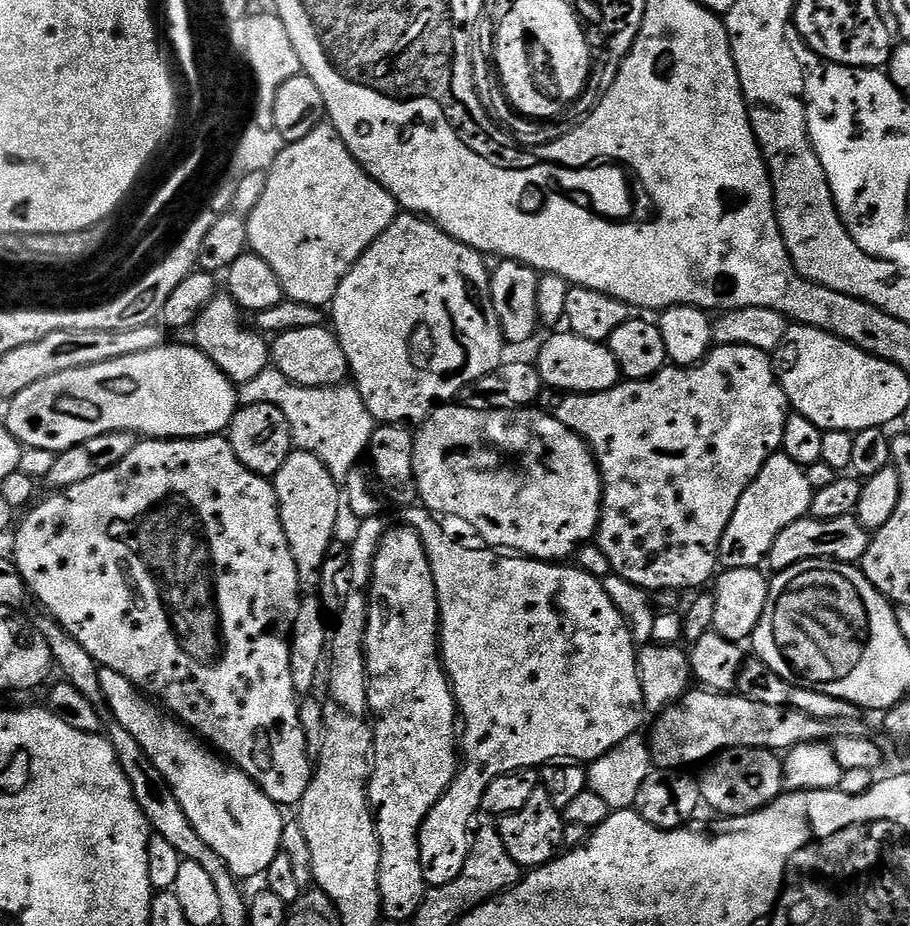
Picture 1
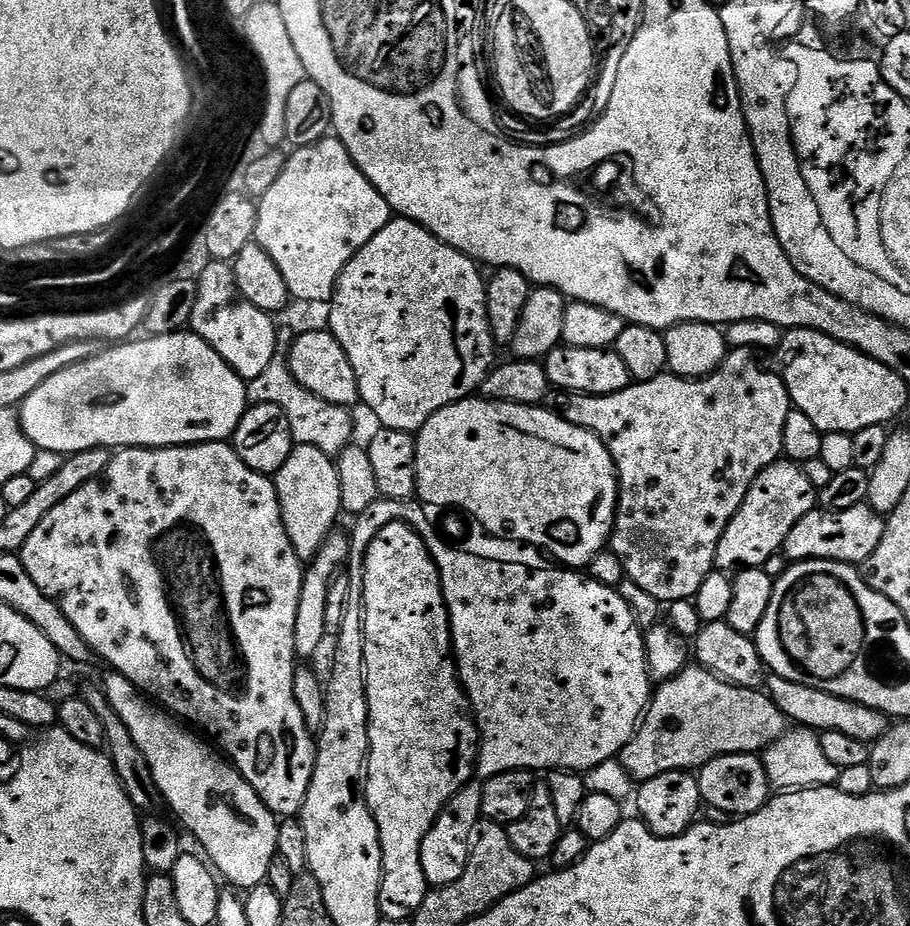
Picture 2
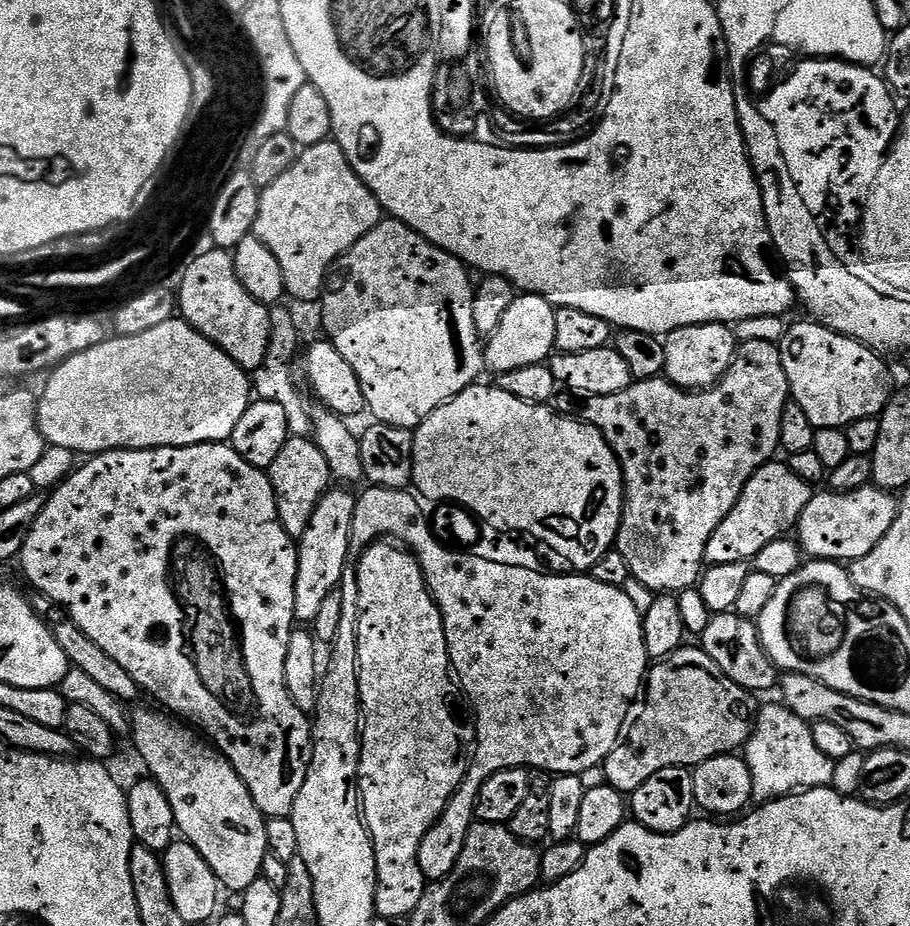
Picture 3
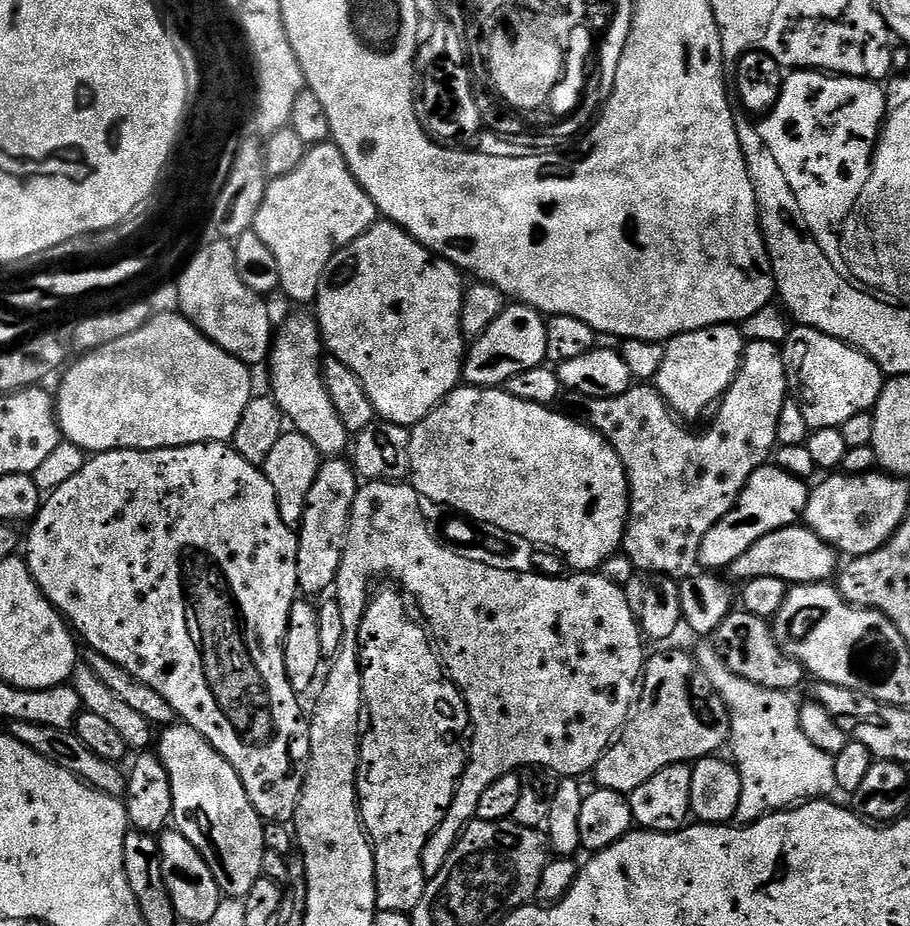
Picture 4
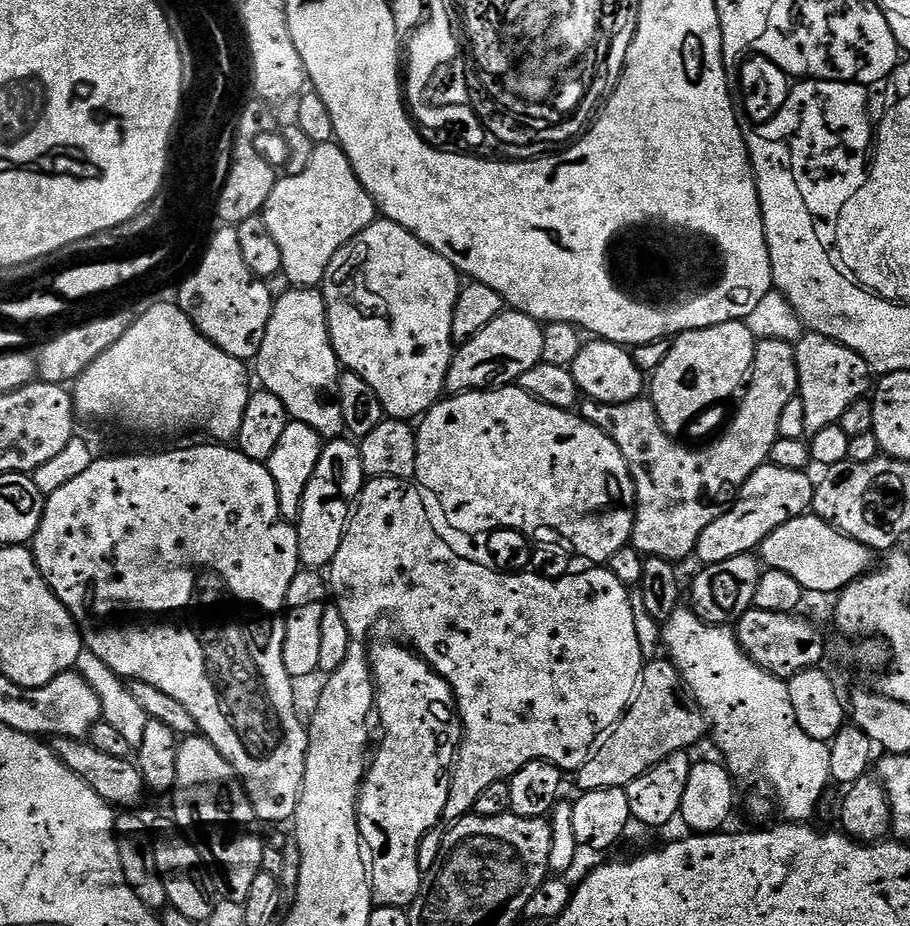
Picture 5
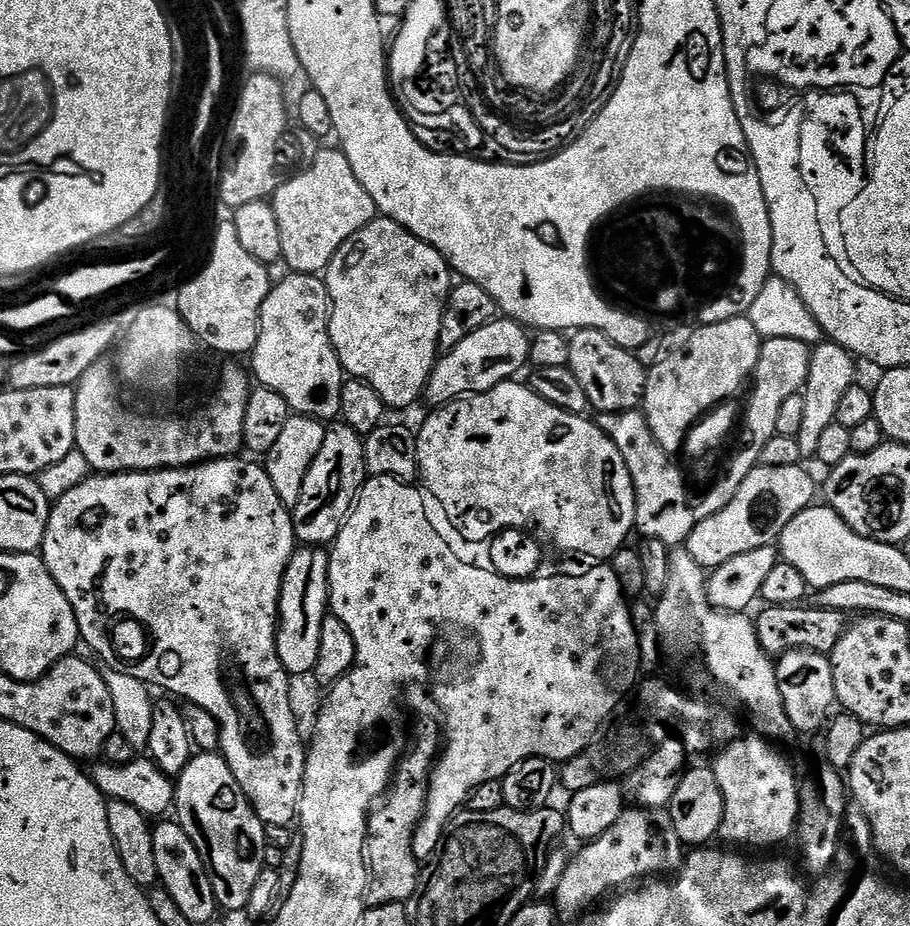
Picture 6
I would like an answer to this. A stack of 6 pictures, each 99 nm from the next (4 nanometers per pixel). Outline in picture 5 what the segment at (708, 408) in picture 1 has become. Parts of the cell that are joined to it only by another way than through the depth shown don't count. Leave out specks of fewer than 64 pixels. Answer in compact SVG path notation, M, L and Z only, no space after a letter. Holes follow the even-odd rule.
M757 340L750 379L739 397L741 400L736 408L736 417L728 432L722 433L713 444L706 445L704 449L687 448L686 445L679 444L679 439L669 436L651 399L641 398L621 404L603 404L597 400L585 399L579 405L578 415L602 430L606 438L610 438L610 442L614 442L614 446L622 450L622 458L626 458L626 466L636 487L636 520L632 523L631 547L637 548L645 558L657 556L663 560L681 562L687 556L691 557L698 546L702 530L706 530L710 522L719 518L735 502L744 489L744 483L764 464L769 463L770 450L774 442L780 439L778 418L782 415L786 402L797 399L799 390L795 347L777 340Z

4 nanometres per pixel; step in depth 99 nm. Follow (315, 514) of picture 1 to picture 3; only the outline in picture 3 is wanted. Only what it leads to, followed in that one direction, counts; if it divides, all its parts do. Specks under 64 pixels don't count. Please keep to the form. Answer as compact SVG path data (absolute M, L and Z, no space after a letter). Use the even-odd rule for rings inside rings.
M292 436L286 442L286 446L282 446L278 458L274 458L274 462L266 469L266 475L276 495L278 518L286 534L293 538L301 538L310 526L319 500L333 483L326 457L323 456L322 450L318 450L315 440L307 436Z

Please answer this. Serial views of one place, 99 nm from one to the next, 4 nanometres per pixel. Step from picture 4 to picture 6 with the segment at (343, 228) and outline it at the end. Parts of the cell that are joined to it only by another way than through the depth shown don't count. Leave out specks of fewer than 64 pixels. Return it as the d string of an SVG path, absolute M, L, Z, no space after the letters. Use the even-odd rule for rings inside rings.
M321 147L314 162L301 167L297 176L283 181L270 203L278 218L278 230L282 230L282 259L294 272L320 274L338 254L342 242L346 242L362 226L377 219L374 198L366 194L362 182L354 174L354 166L339 147Z

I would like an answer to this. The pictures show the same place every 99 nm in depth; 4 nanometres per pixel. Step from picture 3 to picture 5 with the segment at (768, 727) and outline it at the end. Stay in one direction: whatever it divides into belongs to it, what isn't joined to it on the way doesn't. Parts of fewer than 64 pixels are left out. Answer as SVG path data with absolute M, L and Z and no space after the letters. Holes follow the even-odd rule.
M691 607L676 608L674 614L670 614L670 618L663 621L662 644L663 640L668 647L667 655L680 671L685 686L696 699L705 721L710 725L710 740L712 736L717 750L724 755L722 760L728 771L737 781L760 775L772 787L771 795L779 809L781 806L788 815L785 817L789 821L811 821L811 816L815 814L816 807L824 796L824 790L832 780L830 750L825 741L811 740L806 730L798 726L798 718L794 718L794 706L790 706L790 690L787 683L762 670L762 666L752 661L742 650L731 627L707 624L705 620L696 616Z

